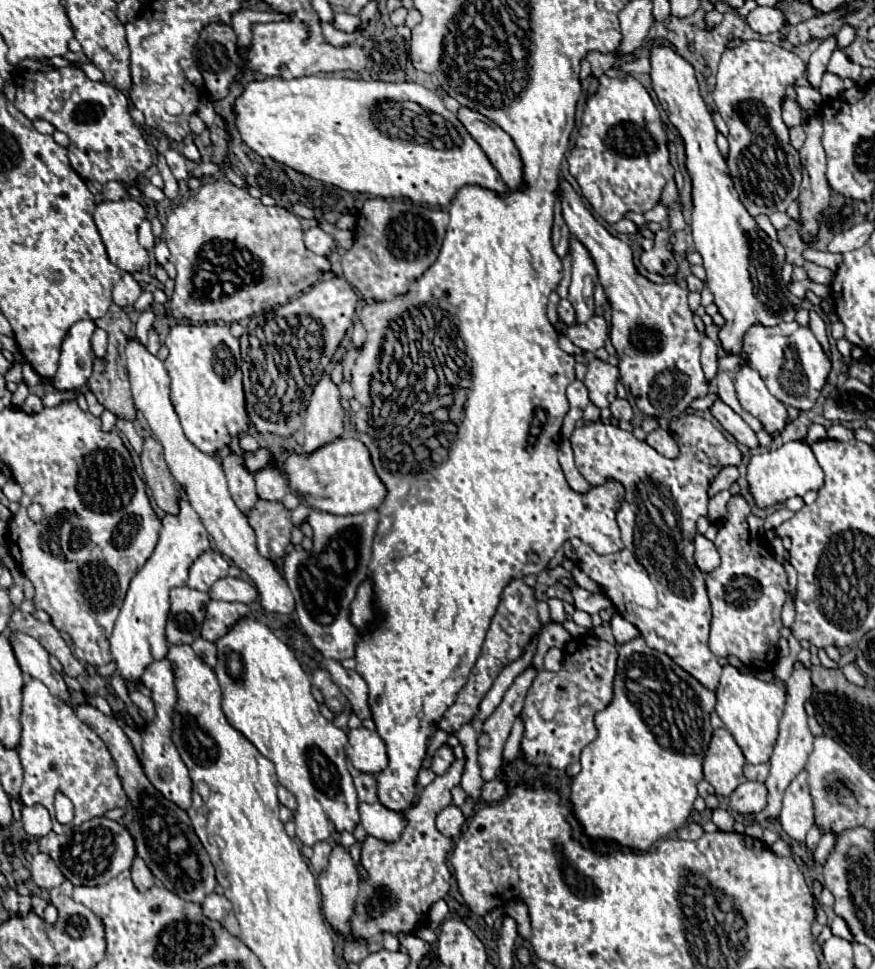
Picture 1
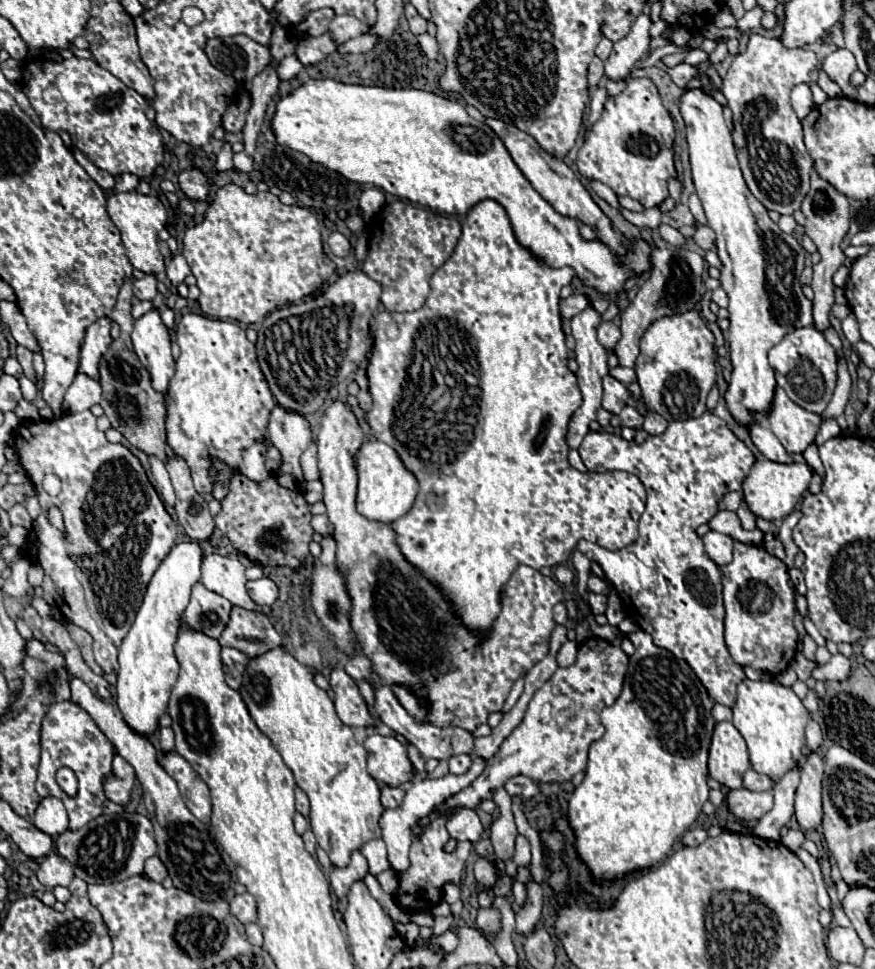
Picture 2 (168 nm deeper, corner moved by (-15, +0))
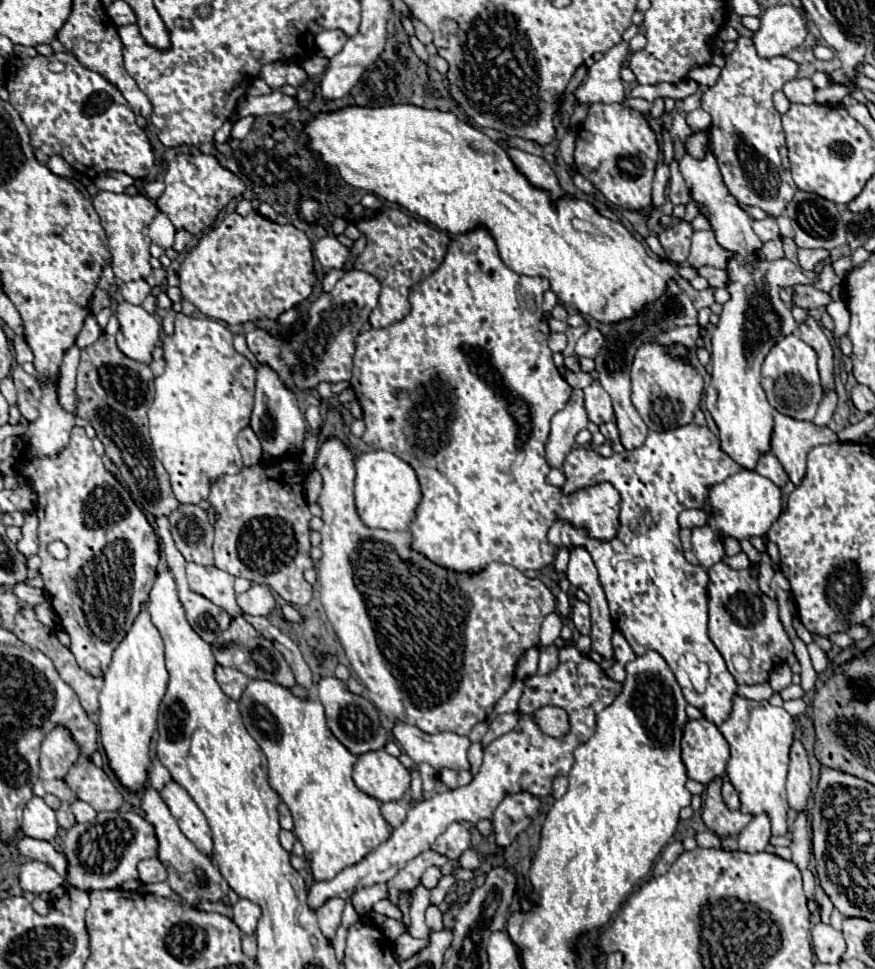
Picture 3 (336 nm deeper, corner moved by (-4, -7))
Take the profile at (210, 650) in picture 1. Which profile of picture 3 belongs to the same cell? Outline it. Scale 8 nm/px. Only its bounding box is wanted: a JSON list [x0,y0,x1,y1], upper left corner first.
[216,666,248,700]

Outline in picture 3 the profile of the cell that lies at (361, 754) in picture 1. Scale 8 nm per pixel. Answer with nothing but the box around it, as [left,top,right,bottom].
[354,750,410,802]

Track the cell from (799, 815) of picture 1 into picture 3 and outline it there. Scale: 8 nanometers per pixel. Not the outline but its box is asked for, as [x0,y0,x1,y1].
[788,740,810,812]

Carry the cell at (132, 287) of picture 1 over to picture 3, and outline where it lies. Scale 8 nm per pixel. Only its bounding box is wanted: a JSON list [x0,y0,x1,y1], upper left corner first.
[120,280,150,304]

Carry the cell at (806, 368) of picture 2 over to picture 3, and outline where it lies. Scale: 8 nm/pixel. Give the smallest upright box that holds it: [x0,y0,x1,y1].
[762,334,824,420]

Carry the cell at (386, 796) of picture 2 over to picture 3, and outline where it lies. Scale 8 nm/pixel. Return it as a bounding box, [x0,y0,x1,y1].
[380,802,406,828]

